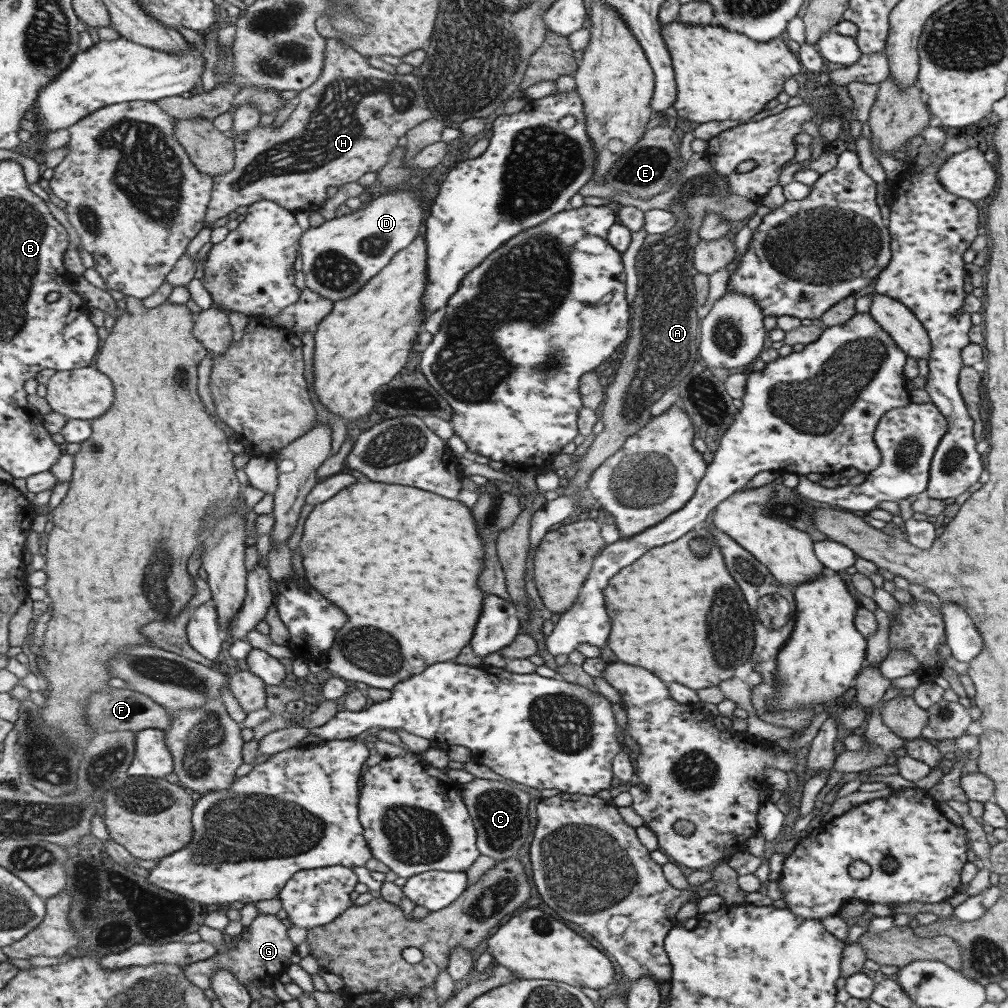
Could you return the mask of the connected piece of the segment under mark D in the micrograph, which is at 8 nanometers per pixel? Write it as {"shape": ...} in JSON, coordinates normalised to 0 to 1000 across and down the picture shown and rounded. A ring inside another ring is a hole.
{"shape":[[[414,188],[384,189],[344,214],[330,215],[301,229],[294,242],[302,284],[324,298],[340,298],[352,292],[386,257],[416,232],[420,198]]]}

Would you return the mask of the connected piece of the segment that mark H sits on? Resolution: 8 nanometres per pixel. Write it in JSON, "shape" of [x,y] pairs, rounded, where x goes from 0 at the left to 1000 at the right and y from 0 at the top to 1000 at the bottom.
{"shape":[[[324,38],[319,68],[314,79],[297,91],[293,108],[275,127],[257,126],[228,136],[232,140],[232,166],[223,174],[210,177],[208,202],[204,206],[203,224],[225,214],[234,206],[253,202],[257,198],[273,200],[277,206],[293,210],[309,210],[320,204],[325,194],[322,188],[354,180],[360,173],[372,172],[384,163],[388,147],[413,123],[431,115],[423,101],[420,80],[411,71],[395,74],[368,66],[362,56],[346,45]]]}

